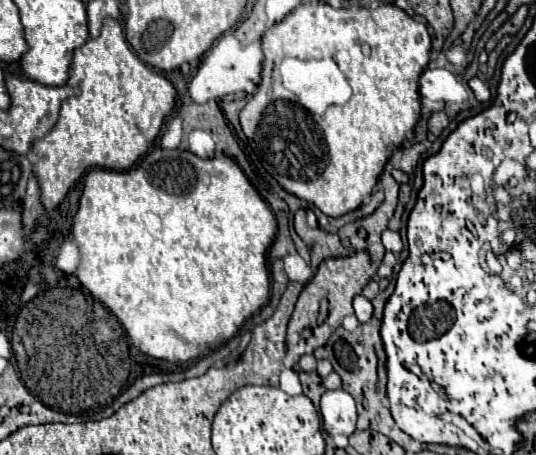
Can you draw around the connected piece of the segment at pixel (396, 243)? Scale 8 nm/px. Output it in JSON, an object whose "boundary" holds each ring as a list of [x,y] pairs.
{"boundary":[[[389,228],[383,232],[383,244],[385,244],[385,248],[391,250],[391,252],[401,252],[401,248],[403,248],[403,242],[401,242],[399,232],[393,232],[393,230],[389,230]]]}

